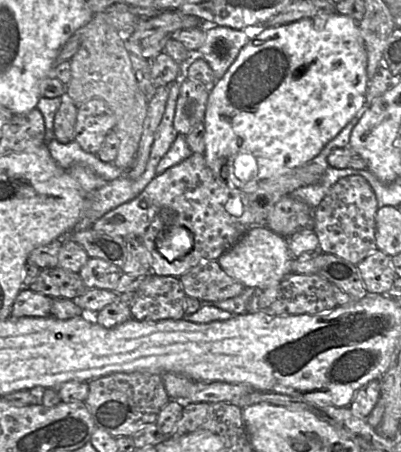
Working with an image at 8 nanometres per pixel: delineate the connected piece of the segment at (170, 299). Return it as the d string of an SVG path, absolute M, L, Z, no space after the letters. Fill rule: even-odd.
M149 273L135 291L130 305L132 318L138 321L182 319L185 296L179 278Z

